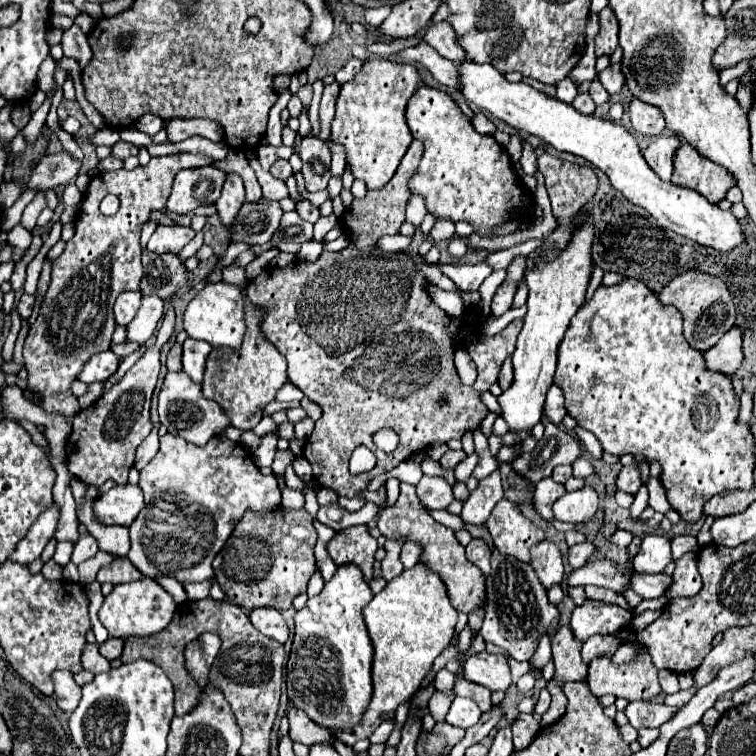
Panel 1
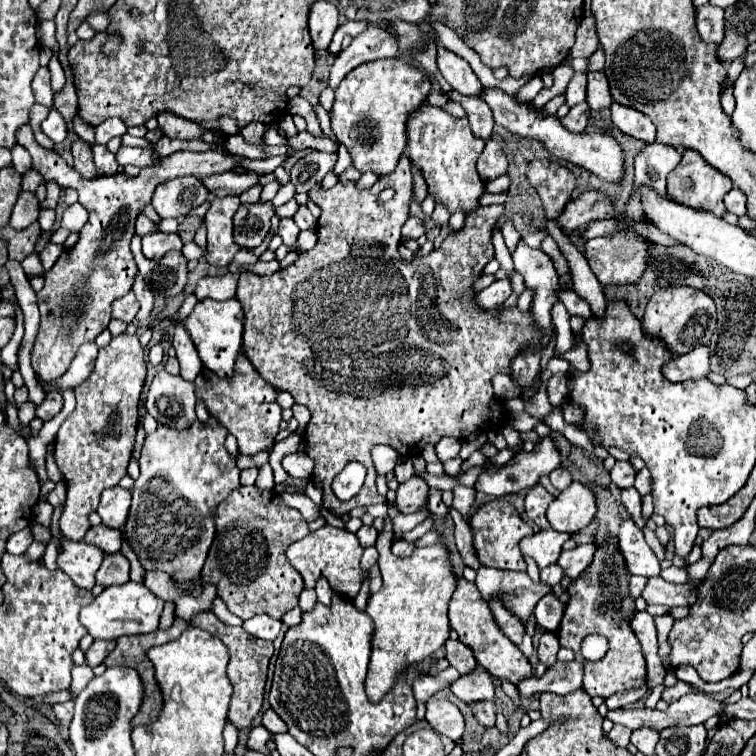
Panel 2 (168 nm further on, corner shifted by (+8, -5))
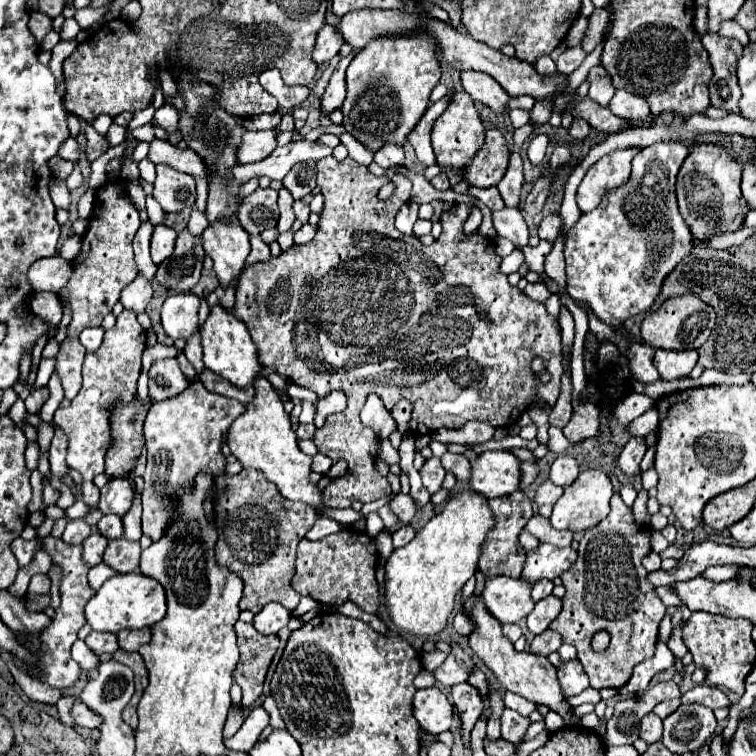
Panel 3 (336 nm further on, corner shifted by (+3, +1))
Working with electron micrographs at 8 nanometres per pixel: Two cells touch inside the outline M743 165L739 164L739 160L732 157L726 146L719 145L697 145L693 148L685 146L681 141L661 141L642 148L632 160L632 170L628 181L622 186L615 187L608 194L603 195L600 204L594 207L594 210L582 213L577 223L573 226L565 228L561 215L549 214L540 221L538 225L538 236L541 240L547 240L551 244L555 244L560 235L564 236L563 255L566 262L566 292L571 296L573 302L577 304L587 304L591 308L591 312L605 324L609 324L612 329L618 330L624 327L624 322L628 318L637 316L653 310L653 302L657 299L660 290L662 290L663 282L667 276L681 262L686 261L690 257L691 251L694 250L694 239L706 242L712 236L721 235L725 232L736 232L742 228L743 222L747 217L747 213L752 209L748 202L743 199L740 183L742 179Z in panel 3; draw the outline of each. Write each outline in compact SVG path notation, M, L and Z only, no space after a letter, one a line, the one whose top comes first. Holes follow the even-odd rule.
M661 141L655 142L655 144L642 148L632 160L632 170L629 175L628 181L622 186L615 187L614 190L610 190L608 194L603 195L603 199L600 199L600 204L594 207L594 210L582 213L577 223L573 226L565 228L563 225L563 219L561 215L549 214L540 221L538 225L538 236L541 240L547 240L551 244L555 244L557 238L560 235L564 236L564 248L563 255L566 262L566 292L571 296L573 302L577 304L587 304L591 308L591 312L605 324L609 324L612 329L618 330L624 327L624 322L628 318L637 316L653 310L653 302L657 299L660 290L662 290L663 282L666 281L667 276L671 274L671 271L675 269L681 262L686 261L687 257L690 257L691 251L694 250L694 237L691 235L687 223L683 221L681 213L678 208L678 201L676 197L676 178L681 169L683 161L690 154L690 146L685 146L681 141Z
M697 145L690 149L690 154L685 158L676 178L676 197L678 208L687 223L691 235L698 241L706 242L712 236L725 232L736 232L742 228L747 213L752 209L743 199L740 183L742 179L743 165L732 157L726 146Z

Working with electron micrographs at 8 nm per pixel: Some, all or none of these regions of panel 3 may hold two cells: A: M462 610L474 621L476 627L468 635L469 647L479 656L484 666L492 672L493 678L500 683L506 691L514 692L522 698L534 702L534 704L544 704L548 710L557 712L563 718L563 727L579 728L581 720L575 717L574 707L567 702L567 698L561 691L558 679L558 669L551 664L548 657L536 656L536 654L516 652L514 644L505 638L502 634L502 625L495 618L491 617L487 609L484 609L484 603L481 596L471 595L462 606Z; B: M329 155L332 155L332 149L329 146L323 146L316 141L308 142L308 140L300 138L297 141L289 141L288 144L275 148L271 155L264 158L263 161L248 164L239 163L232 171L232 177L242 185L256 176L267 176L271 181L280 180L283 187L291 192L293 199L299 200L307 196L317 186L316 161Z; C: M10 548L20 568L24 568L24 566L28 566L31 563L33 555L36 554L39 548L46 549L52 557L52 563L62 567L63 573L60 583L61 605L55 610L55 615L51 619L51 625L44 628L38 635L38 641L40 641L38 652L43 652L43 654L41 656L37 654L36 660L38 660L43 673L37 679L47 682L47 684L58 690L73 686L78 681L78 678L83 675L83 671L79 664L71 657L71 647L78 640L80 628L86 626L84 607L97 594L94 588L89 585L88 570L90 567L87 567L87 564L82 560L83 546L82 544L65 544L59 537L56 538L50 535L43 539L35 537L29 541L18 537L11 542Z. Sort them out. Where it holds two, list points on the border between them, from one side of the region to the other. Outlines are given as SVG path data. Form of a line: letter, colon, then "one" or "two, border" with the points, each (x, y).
A: one
B: two, border (315, 161), (299, 161), (282, 178), (282, 181)
C: one

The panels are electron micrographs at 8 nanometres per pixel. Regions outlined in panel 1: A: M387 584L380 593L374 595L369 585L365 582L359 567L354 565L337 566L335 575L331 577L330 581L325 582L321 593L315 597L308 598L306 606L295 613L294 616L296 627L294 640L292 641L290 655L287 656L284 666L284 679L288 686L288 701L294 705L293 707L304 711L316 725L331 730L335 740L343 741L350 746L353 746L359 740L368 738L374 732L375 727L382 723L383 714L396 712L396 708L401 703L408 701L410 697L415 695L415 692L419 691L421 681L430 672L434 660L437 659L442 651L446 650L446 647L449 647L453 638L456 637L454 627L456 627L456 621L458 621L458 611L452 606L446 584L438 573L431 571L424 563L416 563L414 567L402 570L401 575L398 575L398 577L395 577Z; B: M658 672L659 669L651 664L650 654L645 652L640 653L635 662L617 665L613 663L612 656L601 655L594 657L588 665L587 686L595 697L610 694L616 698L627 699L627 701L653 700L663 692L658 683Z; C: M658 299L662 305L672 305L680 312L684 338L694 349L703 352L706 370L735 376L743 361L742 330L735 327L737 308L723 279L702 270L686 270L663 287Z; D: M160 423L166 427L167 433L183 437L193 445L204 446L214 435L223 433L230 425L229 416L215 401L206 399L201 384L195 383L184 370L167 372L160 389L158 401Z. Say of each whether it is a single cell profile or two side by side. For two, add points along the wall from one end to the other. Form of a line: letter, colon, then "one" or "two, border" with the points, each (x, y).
A: two, border (374, 595), (362, 609), (373, 649), (371, 698), (358, 724), (332, 731)
B: one
C: two, border (734, 326), (708, 350), (703, 352)
D: one

